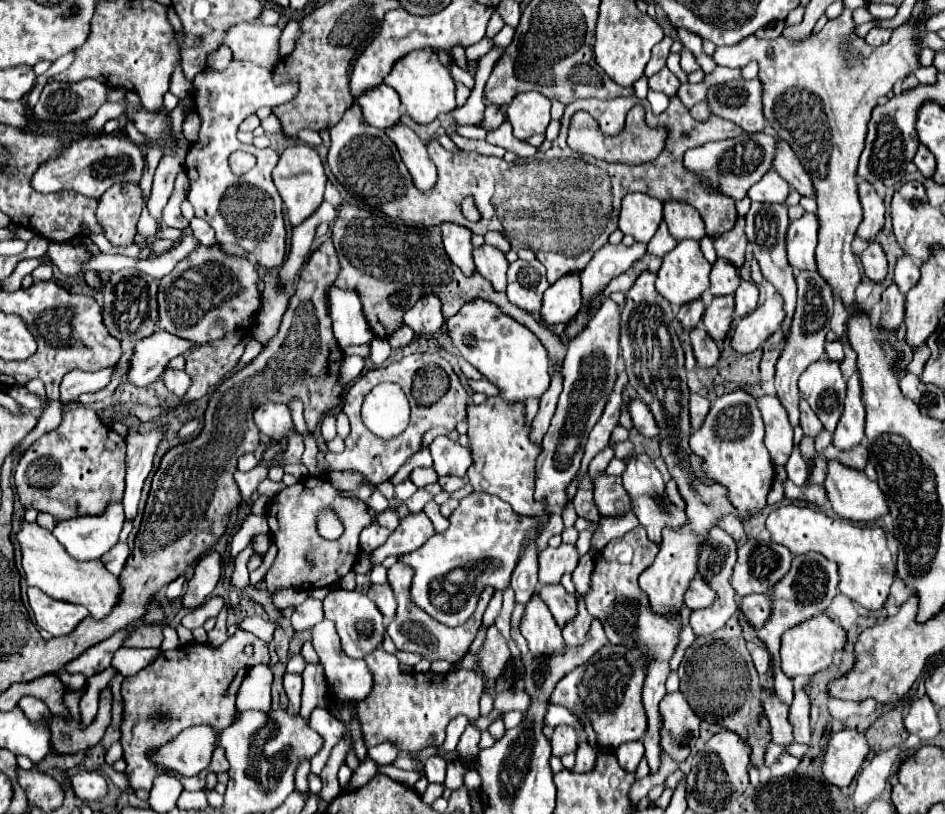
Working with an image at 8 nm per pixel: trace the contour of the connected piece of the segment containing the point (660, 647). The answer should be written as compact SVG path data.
M637 526L629 530L623 538L611 540L595 558L595 570L591 574L589 590L585 594L585 604L591 616L603 622L603 628L607 632L607 638L613 644L635 644L639 650L647 652L651 656L651 664L647 668L647 680L643 688L643 706L647 710L647 736L645 736L645 758L649 760L651 770L659 768L659 702L665 696L665 680L669 676L669 658L675 652L675 646L679 642L679 618L665 620L663 616L651 612L647 608L647 596L639 592L637 578L643 570L647 570L655 556L659 546L651 544L647 540L647 534L643 532L643 526Z

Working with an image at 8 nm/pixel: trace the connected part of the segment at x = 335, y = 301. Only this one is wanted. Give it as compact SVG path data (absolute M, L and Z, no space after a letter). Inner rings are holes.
M331 286L327 290L327 310L333 322L333 334L341 348L351 344L367 344L375 338L367 326L357 292Z

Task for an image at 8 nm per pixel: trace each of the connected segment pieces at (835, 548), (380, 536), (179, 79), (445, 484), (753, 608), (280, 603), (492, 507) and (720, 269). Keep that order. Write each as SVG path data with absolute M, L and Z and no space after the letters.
M787 504L779 506L767 516L767 530L773 542L787 546L793 556L805 552L819 552L839 566L839 590L867 610L879 610L889 596L895 580L895 560L887 548L883 528L853 526L849 520L831 520L821 510L809 506Z
M373 522L373 524L369 524L361 532L361 536L359 536L359 548L363 552L373 552L373 550L377 550L379 546L383 546L387 542L389 534L391 534L391 530L387 530L387 528L379 526L377 522Z
M180 65L175 68L171 76L169 91L179 99L184 99L193 91L192 84L185 78Z
M443 476L443 478L439 478L439 484L441 484L441 488L443 488L445 492L453 494L455 490L463 488L463 486L467 484L467 480L465 480L465 478L457 478L457 476Z
M753 594L753 596L741 598L737 608L741 610L741 614L745 616L745 620L755 630L759 630L763 626L763 622L771 614L771 606L769 606L769 596L767 594Z
M287 588L281 590L281 600L278 593L274 593L271 596L273 603L278 608L285 609L287 607L296 607L302 604L308 598L308 592L303 589Z
M471 492L459 502L449 518L449 528L431 536L419 550L401 556L401 562L415 568L411 582L411 600L437 622L455 628L473 614L479 592L485 586L505 588L511 568L519 560L519 548L527 532L535 528L535 518L515 516L513 508L497 496Z
M717 260L711 270L711 294L713 296L729 296L737 290L741 278L739 270L727 262L727 260Z

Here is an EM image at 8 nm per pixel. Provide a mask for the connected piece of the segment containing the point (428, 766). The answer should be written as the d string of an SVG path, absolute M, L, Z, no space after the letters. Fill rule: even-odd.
M431 756L427 758L425 762L425 778L429 782L437 782L437 784L443 784L445 780L445 768L447 768L447 762L439 756Z

